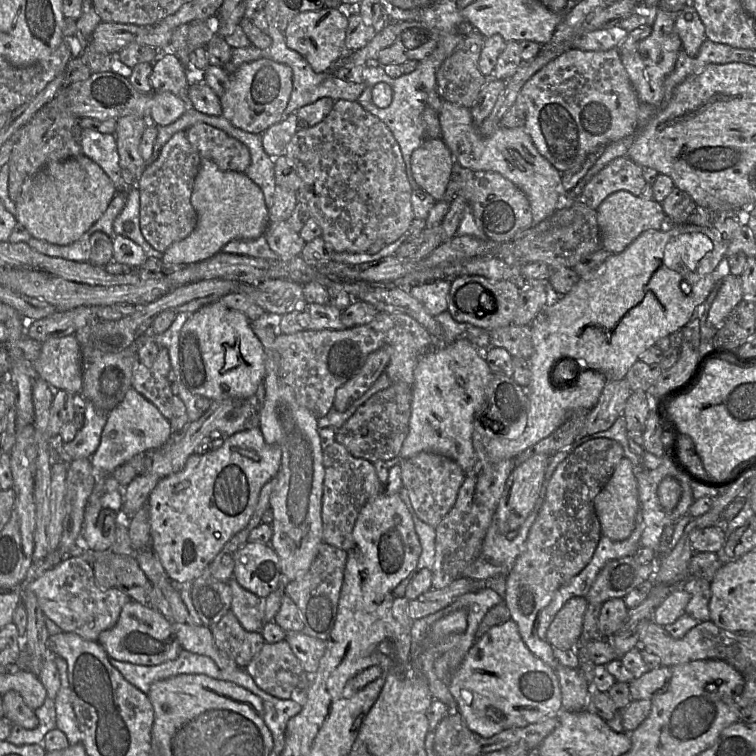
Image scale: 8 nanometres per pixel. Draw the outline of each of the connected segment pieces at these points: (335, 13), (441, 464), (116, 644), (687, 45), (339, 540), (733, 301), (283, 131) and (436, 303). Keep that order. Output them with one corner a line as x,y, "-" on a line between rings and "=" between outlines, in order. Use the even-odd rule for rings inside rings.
324,7
317,11
303,12
295,16
283,32
286,46
301,55
315,73
331,71
337,62
347,54
345,37
348,28
348,14
342,8
=
427,451
401,459
399,464
402,487
408,493
415,514
435,528
455,504
467,473
453,459
=
134,600
123,606
117,623
101,632
97,642
110,658
147,666
173,660
182,650
168,620
156,609
145,607
=
688,4
675,15
675,28
682,41
682,49
689,56
696,56
707,37
705,26
693,4
=
336,441
322,450
322,464
324,467
321,508
323,542
349,551
353,546
353,527
361,508
368,500
383,491
383,484
376,475
373,463
352,456
=
728,273
723,277
717,296
711,304
707,316
708,323
718,330
742,300
740,276
=
290,114
286,118
270,126
261,134
261,142
264,151
271,158
285,156
285,147
291,141
298,130
296,114
=
436,280
419,284
408,289
409,294
419,301
432,316
448,310
448,296
451,281

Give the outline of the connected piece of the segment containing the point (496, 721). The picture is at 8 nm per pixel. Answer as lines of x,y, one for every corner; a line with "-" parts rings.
512,619
493,626
473,643
452,675
449,690
469,729
485,738
507,728
557,717
562,710
557,675
529,650

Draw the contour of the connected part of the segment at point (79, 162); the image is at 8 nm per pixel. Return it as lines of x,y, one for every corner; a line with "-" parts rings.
83,154
51,162
22,184
14,202
15,218
32,238
68,245
78,240
105,212
116,195
116,188
103,170

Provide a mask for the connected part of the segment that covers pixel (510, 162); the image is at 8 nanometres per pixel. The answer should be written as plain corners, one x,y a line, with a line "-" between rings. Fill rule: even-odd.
446,101
439,113
442,139
450,149
454,163
472,171
495,172
516,185
528,198
533,224
551,216
563,202
560,173
536,149
524,127
505,128
498,126
494,132
483,137
473,123
470,108

